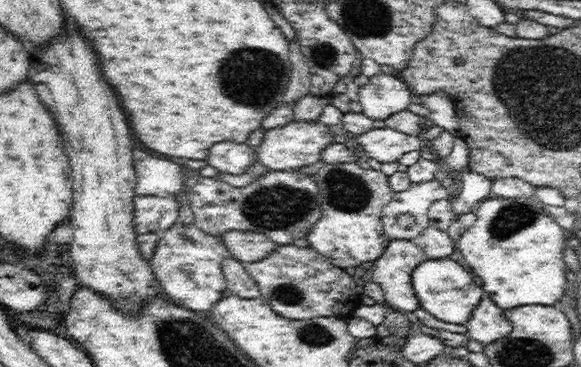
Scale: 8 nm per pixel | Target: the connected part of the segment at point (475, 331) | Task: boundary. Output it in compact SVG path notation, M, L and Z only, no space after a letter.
M484 294L466 323L467 335L483 346L508 336L512 325L505 312Z

